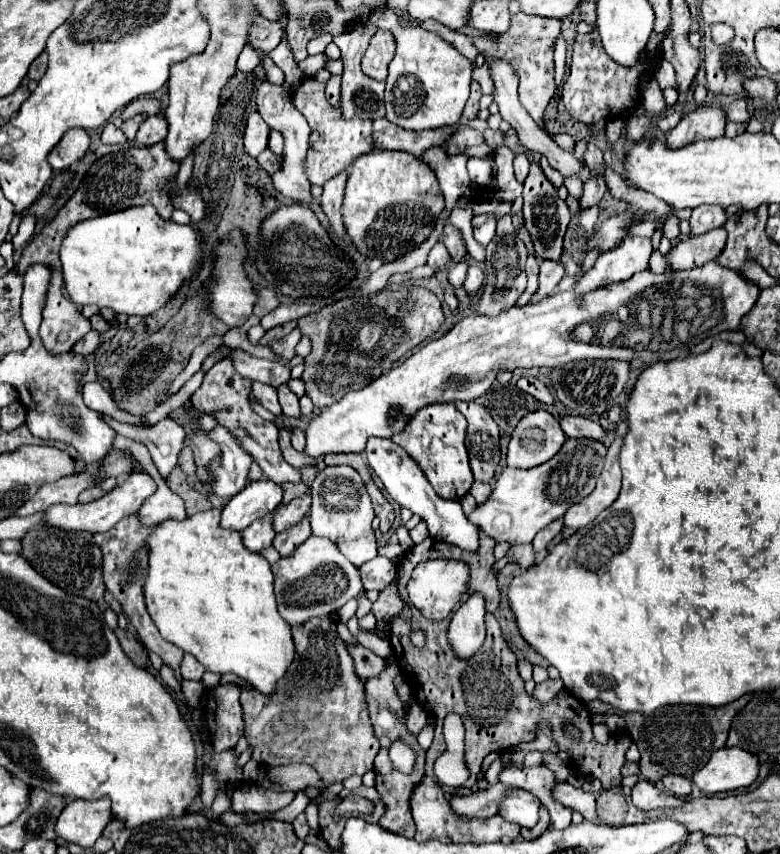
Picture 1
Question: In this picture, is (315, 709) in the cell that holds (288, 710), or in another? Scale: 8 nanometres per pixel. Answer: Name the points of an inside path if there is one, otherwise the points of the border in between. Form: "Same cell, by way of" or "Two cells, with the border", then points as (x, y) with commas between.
Same cell, by way of (302, 706)

